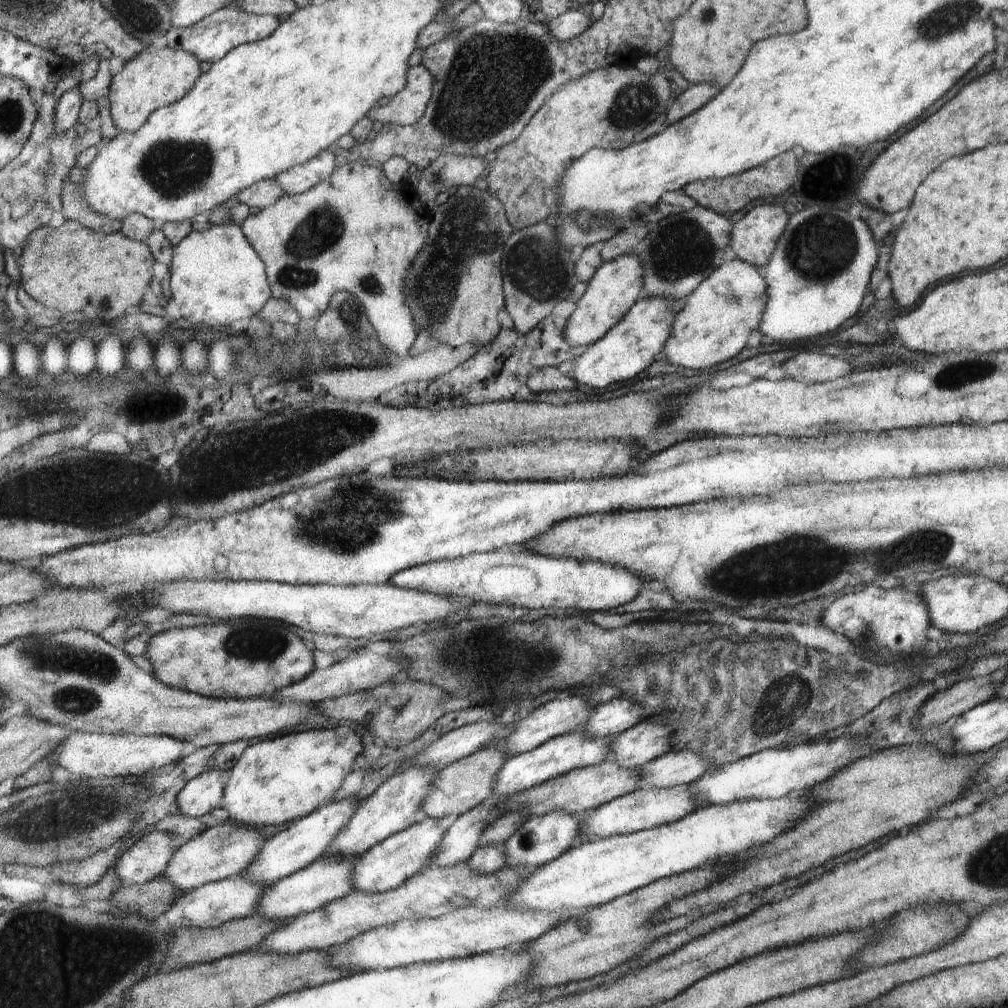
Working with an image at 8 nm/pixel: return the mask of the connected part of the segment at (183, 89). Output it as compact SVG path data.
M149 45L111 76L109 101L113 124L120 131L136 132L160 107L178 102L194 88L200 76L198 58L184 49Z

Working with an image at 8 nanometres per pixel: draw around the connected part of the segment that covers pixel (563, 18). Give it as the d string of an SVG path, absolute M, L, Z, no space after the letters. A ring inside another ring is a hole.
M576 5L563 15L551 18L548 26L556 40L570 41L586 30L590 19L589 9Z

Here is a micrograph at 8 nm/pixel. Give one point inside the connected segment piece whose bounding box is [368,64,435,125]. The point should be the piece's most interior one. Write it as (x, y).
(408, 107)

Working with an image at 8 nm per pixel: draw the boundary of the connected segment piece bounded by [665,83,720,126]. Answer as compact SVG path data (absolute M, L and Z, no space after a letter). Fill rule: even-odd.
M697 83L691 84L685 91L679 91L671 110L666 113L666 126L673 125L684 117L703 108L710 100L713 100L720 92L715 85Z

